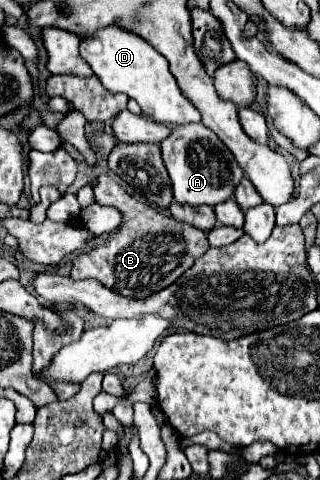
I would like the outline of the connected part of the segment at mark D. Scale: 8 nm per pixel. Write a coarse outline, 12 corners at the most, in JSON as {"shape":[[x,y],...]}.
{"shape":[[107,25],[79,53],[111,93],[167,125],[201,121],[167,61]]}

